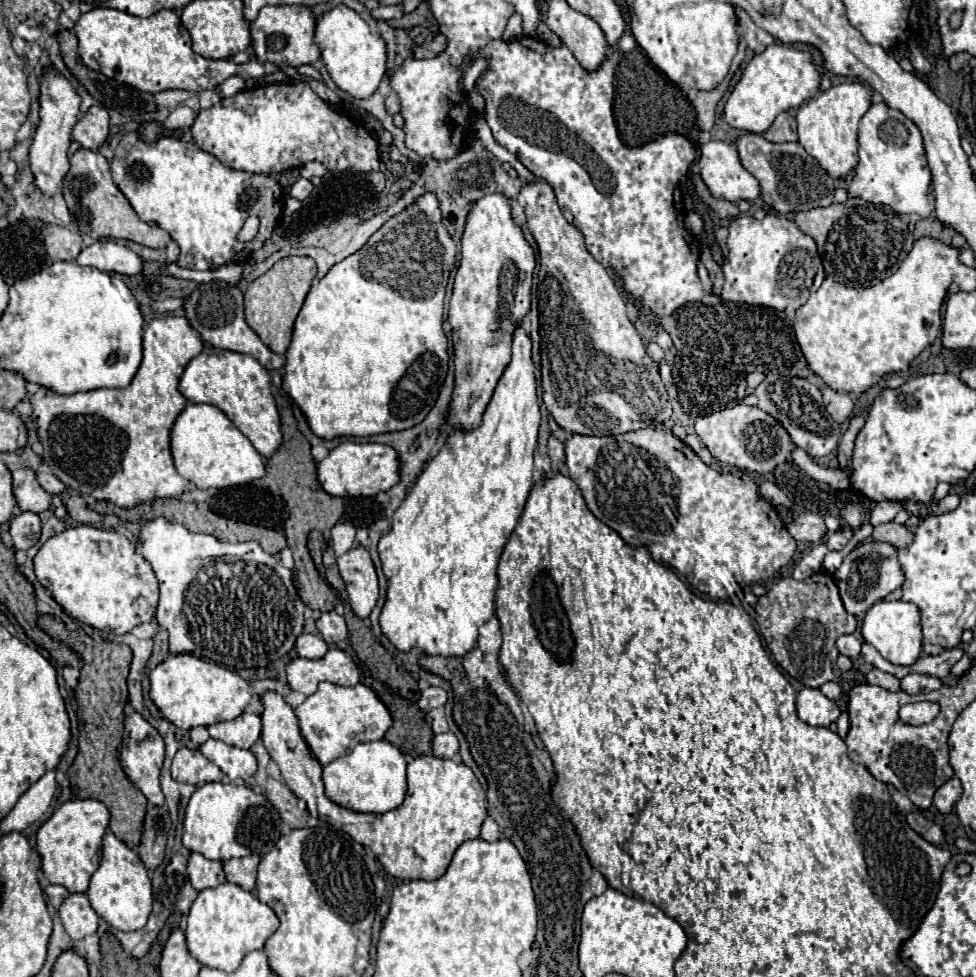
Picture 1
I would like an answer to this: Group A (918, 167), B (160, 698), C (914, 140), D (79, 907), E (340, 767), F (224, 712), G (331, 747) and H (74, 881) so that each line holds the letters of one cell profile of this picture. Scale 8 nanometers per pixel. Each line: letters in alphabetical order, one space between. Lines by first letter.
A C
B F
D
E
G
H

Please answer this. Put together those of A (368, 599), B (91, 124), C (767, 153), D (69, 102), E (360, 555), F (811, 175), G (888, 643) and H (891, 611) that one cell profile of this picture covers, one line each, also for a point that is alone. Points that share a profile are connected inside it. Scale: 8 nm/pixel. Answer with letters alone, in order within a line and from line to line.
A E
B
C F
D
G H

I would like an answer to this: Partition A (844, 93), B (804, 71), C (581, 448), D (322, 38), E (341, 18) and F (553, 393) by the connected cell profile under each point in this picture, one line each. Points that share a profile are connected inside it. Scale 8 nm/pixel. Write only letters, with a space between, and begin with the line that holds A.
A
B
C
D E
F

